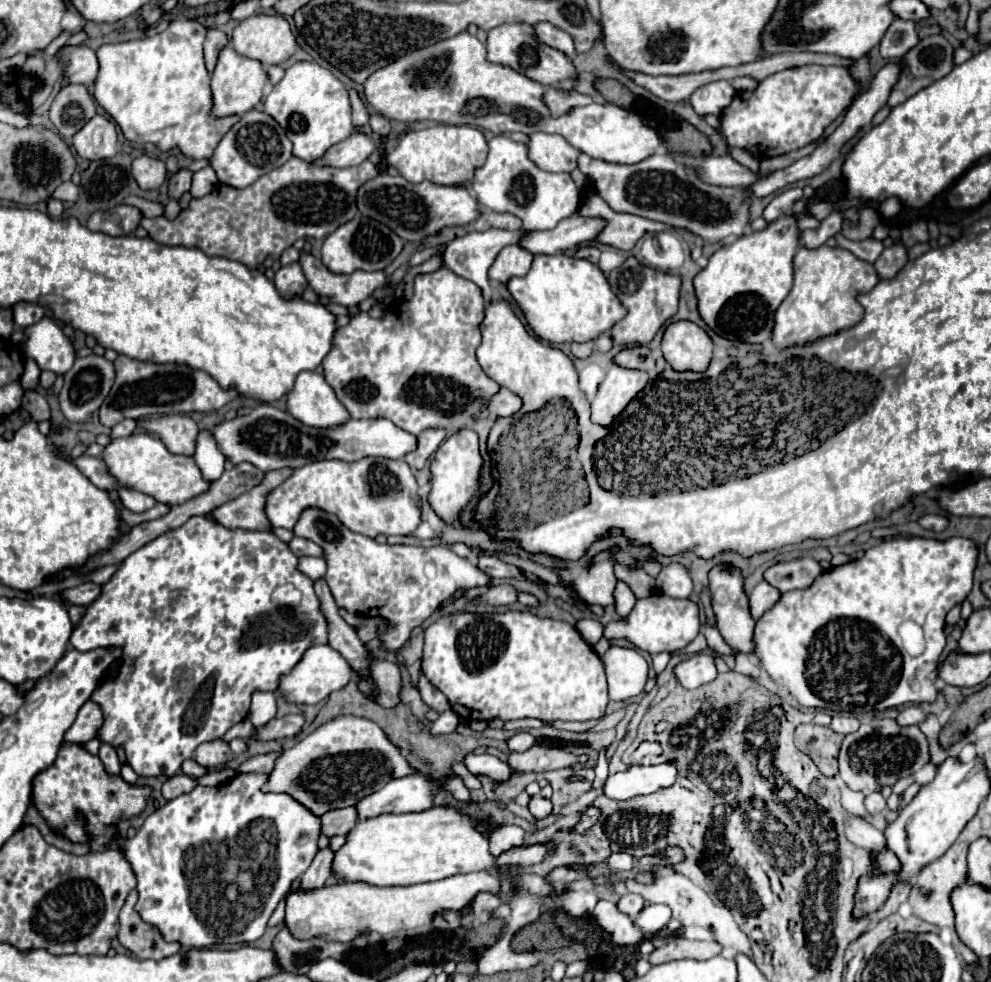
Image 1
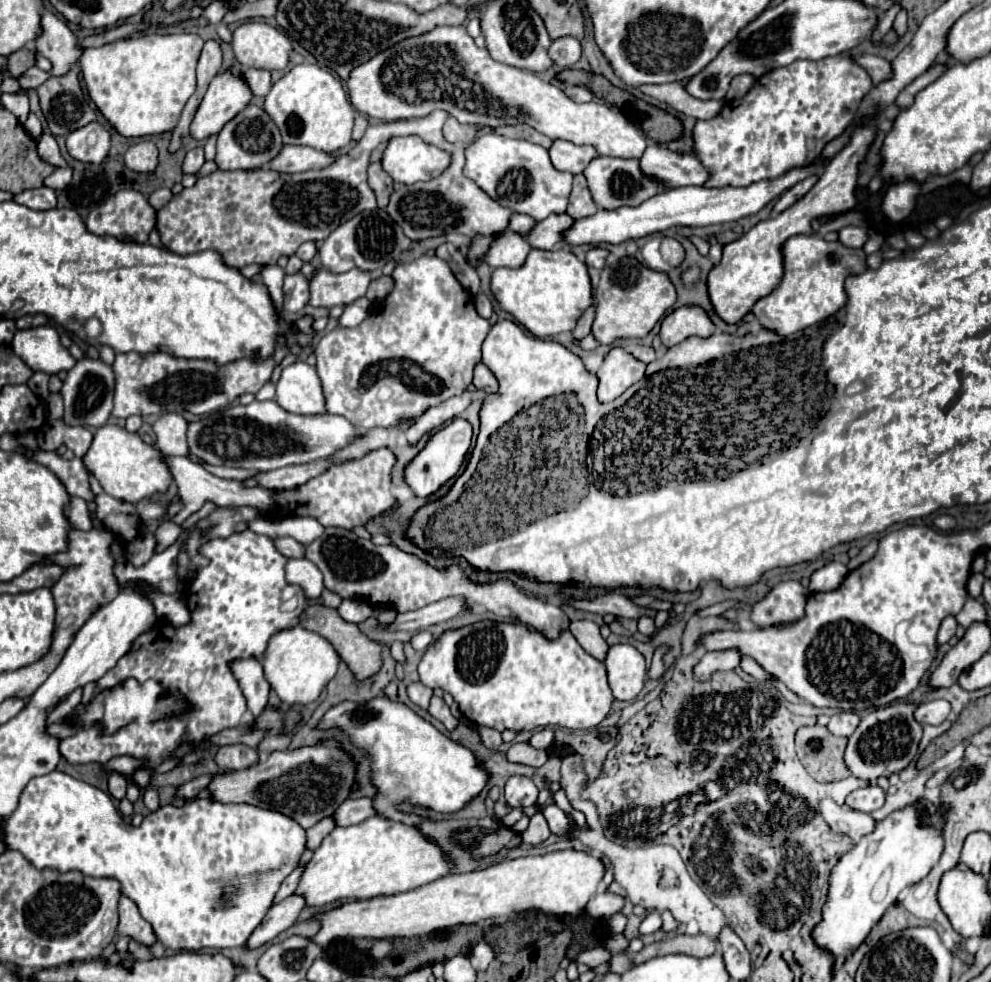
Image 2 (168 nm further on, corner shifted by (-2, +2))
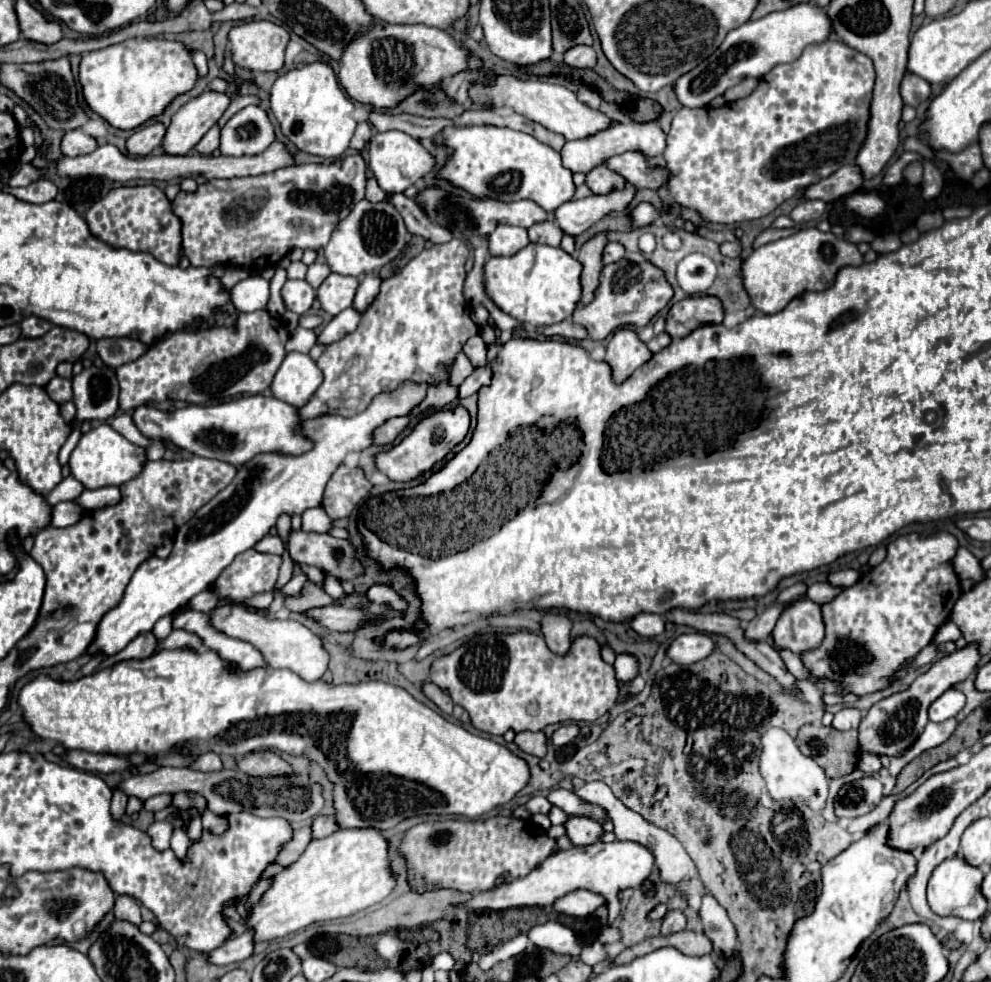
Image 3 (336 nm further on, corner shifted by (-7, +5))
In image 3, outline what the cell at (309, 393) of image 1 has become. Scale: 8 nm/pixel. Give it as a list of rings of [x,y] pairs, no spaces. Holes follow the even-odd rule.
[[[287,353],[273,377],[271,393],[279,401],[285,401],[293,407],[303,407],[321,385],[321,379],[323,375],[309,355]]]

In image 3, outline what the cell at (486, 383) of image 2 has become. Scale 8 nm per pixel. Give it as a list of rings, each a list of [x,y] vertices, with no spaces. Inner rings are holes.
[[[473,335],[463,345],[463,353],[471,359],[471,363],[475,367],[477,367],[477,363],[487,363],[487,347],[485,347],[485,341],[481,339],[481,335]]]

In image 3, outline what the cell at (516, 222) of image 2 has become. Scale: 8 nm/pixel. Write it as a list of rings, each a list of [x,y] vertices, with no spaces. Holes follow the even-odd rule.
[[[545,221],[545,223],[537,223],[529,229],[529,239],[531,243],[543,243],[543,245],[551,245],[551,247],[559,247],[561,243],[561,229],[557,227],[555,221]]]

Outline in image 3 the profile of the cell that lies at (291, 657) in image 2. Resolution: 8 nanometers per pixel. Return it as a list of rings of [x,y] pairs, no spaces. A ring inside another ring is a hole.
[[[223,605],[223,607],[215,607],[209,611],[209,623],[217,631],[221,631],[233,639],[241,639],[241,641],[251,643],[255,649],[261,651],[263,659],[275,669],[289,669],[305,681],[317,681],[327,671],[329,655],[323,649],[321,639],[297,621],[267,619],[265,615],[253,613],[241,605],[235,605],[235,607]]]

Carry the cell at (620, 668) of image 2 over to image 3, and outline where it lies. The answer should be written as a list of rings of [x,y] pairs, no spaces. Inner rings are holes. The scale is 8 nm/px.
[[[617,655],[613,669],[619,681],[631,681],[637,675],[637,659],[633,655]]]

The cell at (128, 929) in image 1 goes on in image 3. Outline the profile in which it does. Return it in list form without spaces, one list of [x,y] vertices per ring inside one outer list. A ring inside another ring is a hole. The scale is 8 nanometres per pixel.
[[[119,895],[115,899],[115,905],[113,905],[113,913],[117,919],[123,919],[123,921],[131,921],[135,925],[139,925],[143,919],[141,919],[141,909],[139,909],[139,903],[129,897],[129,895]]]

